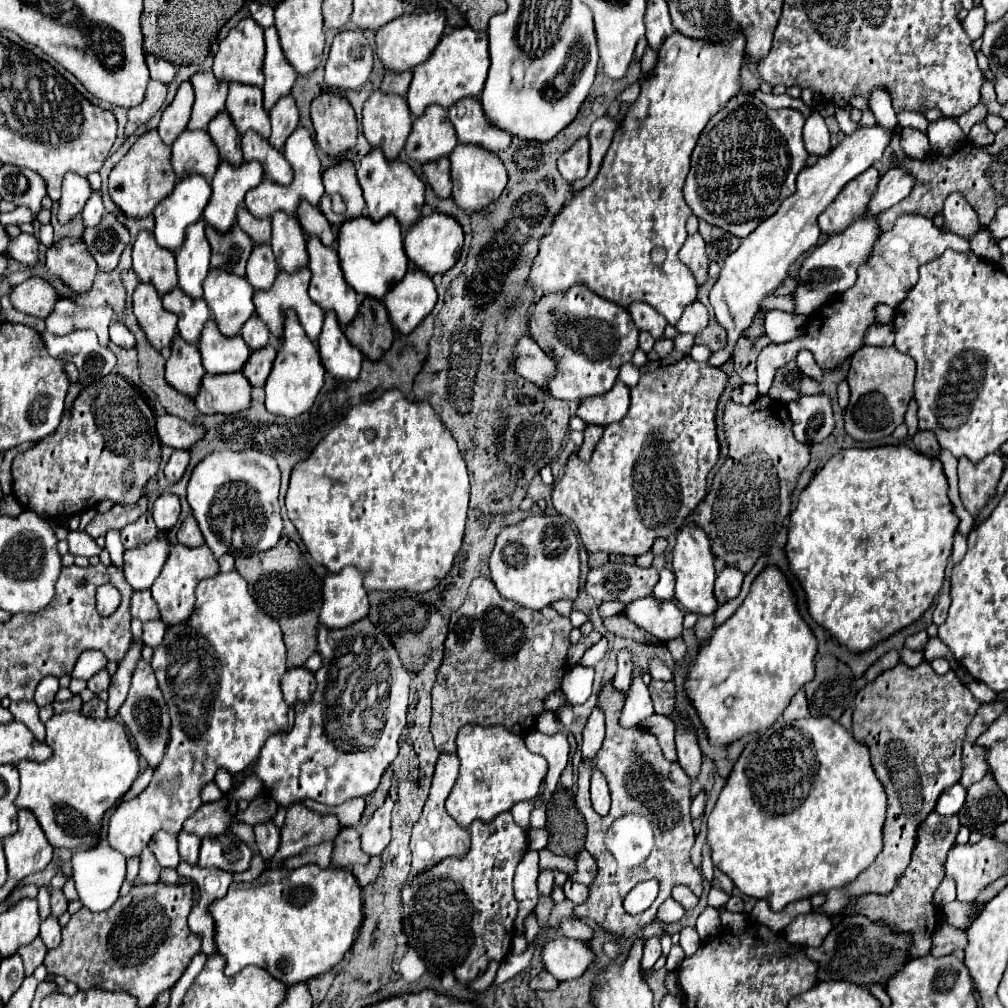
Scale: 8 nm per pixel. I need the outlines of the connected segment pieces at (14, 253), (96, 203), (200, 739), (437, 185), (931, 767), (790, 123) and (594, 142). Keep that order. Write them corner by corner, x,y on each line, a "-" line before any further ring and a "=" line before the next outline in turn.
20,234
18,238
10,238
6,254
26,266
32,266
38,260
38,246
40,242
34,234
=
92,190
92,196
86,202
86,208
82,212
84,216
84,226
94,226
100,222
104,214
104,202
102,202
102,192
100,190
=
236,570
226,574
218,572
198,584
192,616
184,620
184,624
174,624
166,630
160,648
154,648
152,668
168,704
172,726
164,760
154,770
148,788
112,810
108,842
126,858
140,856
142,848
158,830
172,830
172,834
178,834
184,820
200,808
200,788
214,782
216,770
224,768
232,774
242,772
260,754
268,736
282,732
288,712
280,688
280,678
286,672
286,648
280,624
258,608
248,592
246,580
=
436,160
436,164
424,164
422,166
424,176
428,178
430,186
440,198
448,198
452,192
452,180
450,180
450,160
=
900,662
856,694
852,734
860,744
864,742
864,746
868,746
872,768
888,796
888,816
882,838
884,848
848,888
830,890
826,894
826,902
820,906
822,914
830,916
830,912
842,910
852,896
868,892
888,894
894,888
910,862
916,828
926,818
926,810
932,810
940,794
960,778
962,740
978,706
980,702
954,672
940,676
932,672
928,662
916,668
=
740,92
730,98
720,112
716,112
702,130
692,152
692,168
684,184
684,200
690,210
704,222
724,228
738,238
746,238
760,222
770,218
780,204
796,192
796,176
806,166
808,152
802,142
802,128
806,118
792,108
770,110
752,94
=
602,116
592,124
590,134
588,134
588,138
590,138
590,168
588,168
588,174
582,180
570,182
572,192
584,190
596,178
596,174
600,170
600,164
602,164
602,160
604,160
604,156
610,148
610,142
612,142
612,136
614,136
616,128
618,128
618,122
608,118
608,116

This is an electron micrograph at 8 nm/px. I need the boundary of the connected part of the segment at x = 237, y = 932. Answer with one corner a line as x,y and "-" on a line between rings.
316,864
302,866
298,870
276,868
266,870
254,882
232,882
228,894
210,904
208,912
216,926
216,950
226,960
226,974
234,976
246,966
260,966
272,978
284,982
286,986
306,982
334,968
350,946
360,928
362,920
362,888
354,874
344,868
320,868

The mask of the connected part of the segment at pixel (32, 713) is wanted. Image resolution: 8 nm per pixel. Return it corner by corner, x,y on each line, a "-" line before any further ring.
18,700
18,702
12,702
10,704
10,712
14,714
16,720
24,722
28,728
32,728
32,734
42,742
46,732
44,732
44,724
40,722
40,716
38,716
38,706
34,700

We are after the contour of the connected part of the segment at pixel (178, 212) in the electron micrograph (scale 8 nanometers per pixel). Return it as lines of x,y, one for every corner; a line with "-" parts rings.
192,174
192,176
186,176
184,180
180,180
176,184
176,188
172,190
172,194
168,194
154,210
154,218
156,218
154,238
156,238
156,242
168,250
178,250
184,242
186,226
190,226
202,218
208,198
210,198
210,184
208,184
208,180
204,180
204,176

